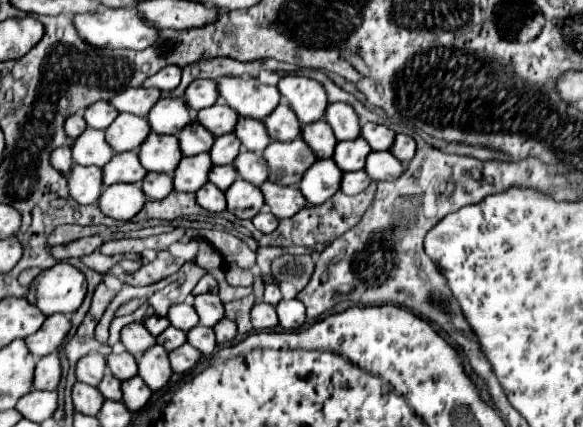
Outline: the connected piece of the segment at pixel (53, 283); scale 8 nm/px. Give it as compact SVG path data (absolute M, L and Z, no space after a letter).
M58 262L56 266L42 270L34 282L30 284L30 292L28 292L28 302L40 310L44 310L46 316L62 312L62 314L72 314L78 310L78 306L82 304L86 294L86 278L82 272L78 272L74 266L66 264L66 262Z

